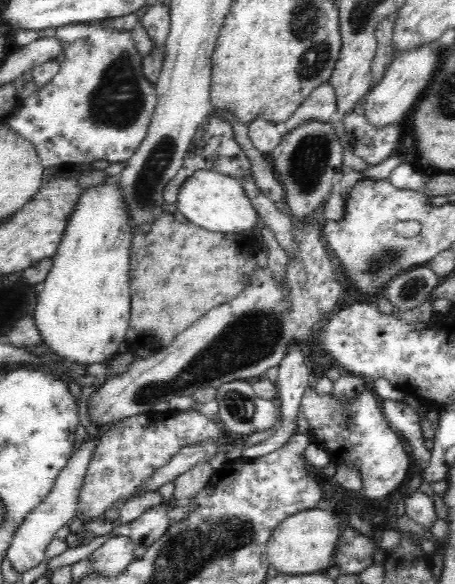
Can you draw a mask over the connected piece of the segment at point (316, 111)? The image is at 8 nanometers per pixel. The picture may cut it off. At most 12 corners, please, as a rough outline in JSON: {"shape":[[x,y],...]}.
{"shape":[[325,83],[286,120],[287,134],[314,119],[328,124],[337,111],[333,85]]}

